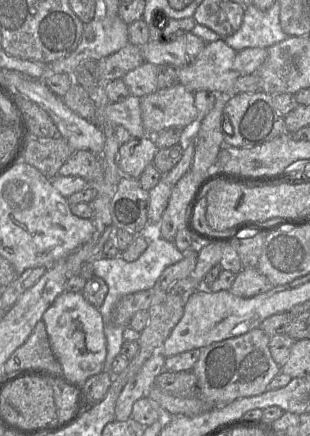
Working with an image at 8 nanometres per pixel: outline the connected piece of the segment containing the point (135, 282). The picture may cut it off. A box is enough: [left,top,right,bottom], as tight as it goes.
[94,234,184,374]

